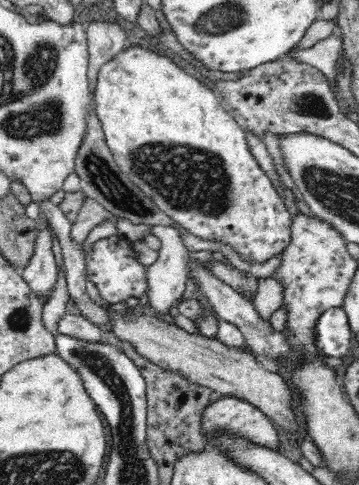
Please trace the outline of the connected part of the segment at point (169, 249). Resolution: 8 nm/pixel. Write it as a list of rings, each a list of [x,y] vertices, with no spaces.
[[[175,222],[170,225],[154,225],[152,233],[161,241],[161,248],[159,249],[159,256],[156,262],[147,269],[147,295],[149,299],[150,308],[160,312],[168,312],[175,303],[181,299],[182,293],[185,289],[186,281],[190,274],[188,266],[190,251],[182,241],[182,233],[184,233],[184,226]]]

